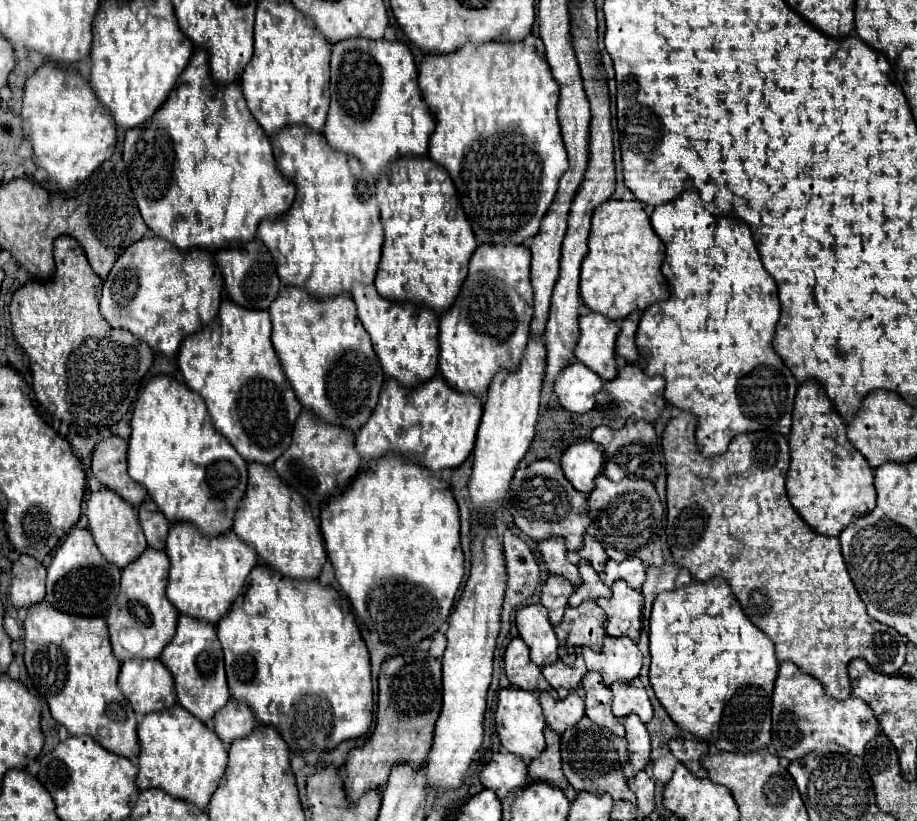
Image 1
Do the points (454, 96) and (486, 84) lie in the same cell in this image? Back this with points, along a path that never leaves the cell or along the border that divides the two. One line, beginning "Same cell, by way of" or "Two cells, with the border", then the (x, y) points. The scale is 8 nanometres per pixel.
Same cell, by way of (464, 84)

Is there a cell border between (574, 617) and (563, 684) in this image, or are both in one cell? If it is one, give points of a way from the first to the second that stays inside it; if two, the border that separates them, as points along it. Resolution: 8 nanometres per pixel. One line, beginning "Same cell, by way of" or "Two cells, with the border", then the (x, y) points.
Two cells, with the border (559, 660), (562, 660), (566, 665), (574, 666), (576, 660), (576, 649), (582, 648)

